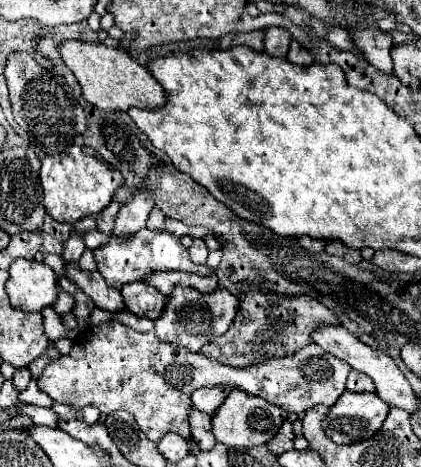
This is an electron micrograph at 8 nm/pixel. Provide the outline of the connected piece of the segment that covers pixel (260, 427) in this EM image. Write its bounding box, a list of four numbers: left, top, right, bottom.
[212,389,288,447]

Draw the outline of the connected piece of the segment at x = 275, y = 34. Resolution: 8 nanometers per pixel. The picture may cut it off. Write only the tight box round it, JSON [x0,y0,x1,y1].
[264,27,290,57]

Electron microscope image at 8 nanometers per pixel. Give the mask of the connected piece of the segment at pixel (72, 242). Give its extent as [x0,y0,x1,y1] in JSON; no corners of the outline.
[62,235,86,263]

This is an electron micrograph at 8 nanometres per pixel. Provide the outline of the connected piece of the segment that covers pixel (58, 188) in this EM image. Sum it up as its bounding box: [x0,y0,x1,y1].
[40,144,122,233]

